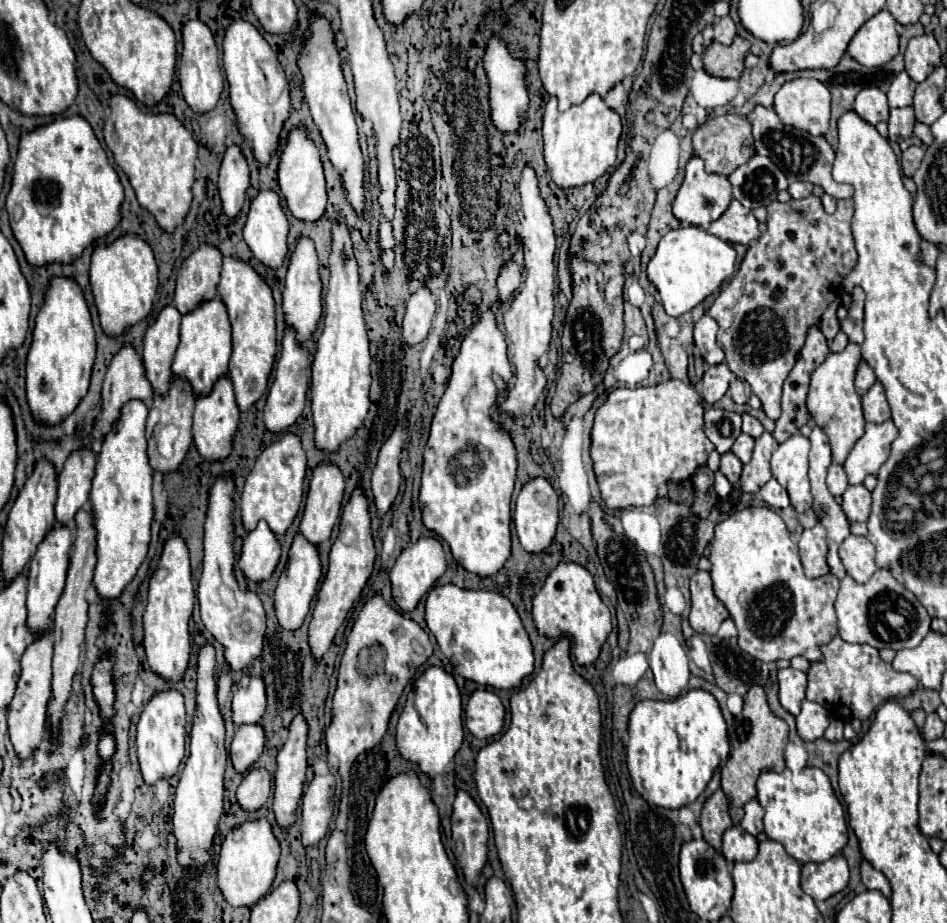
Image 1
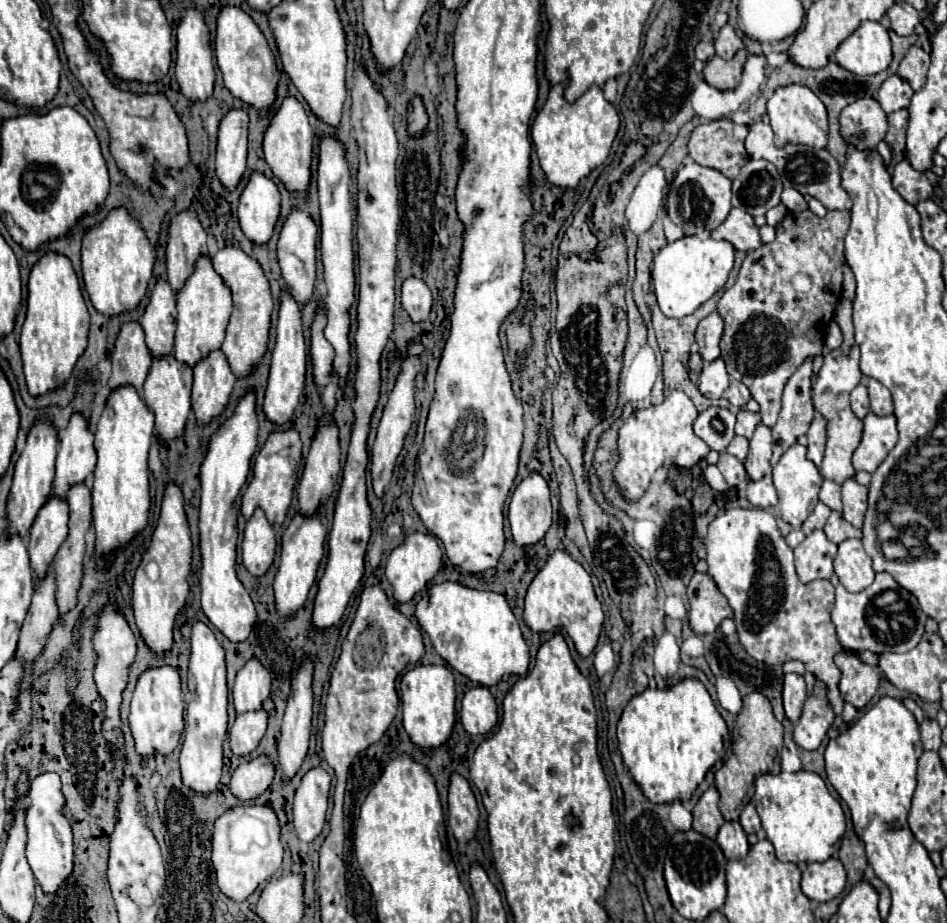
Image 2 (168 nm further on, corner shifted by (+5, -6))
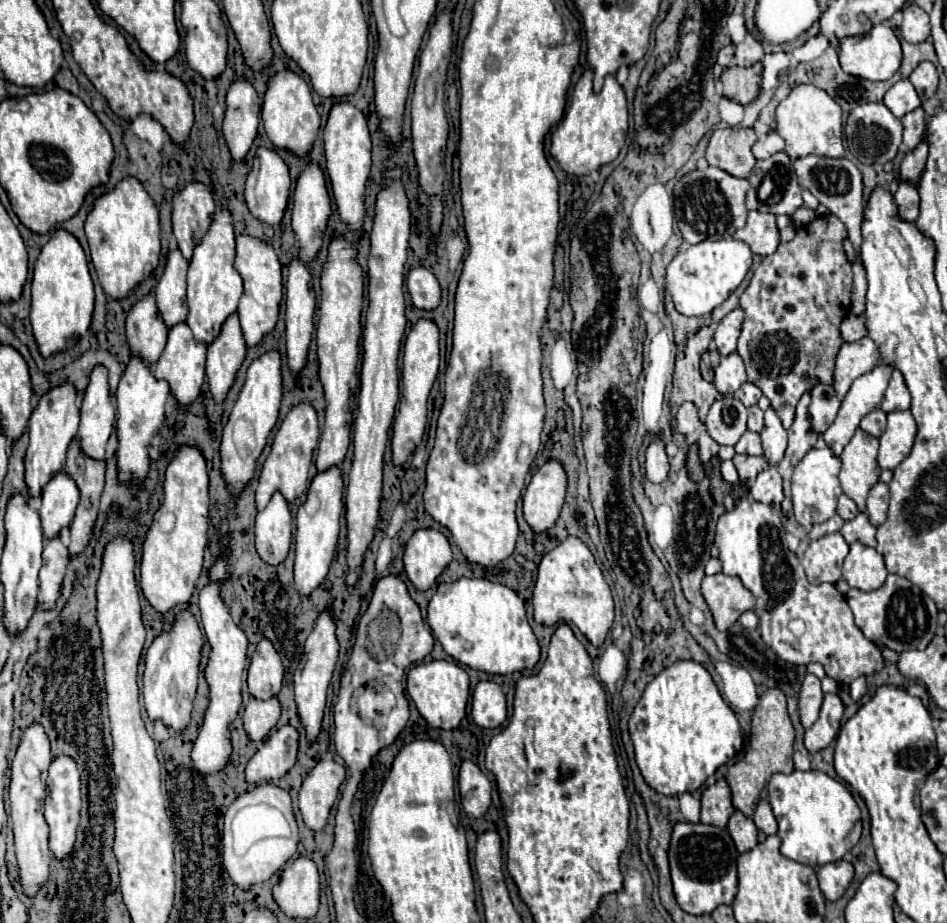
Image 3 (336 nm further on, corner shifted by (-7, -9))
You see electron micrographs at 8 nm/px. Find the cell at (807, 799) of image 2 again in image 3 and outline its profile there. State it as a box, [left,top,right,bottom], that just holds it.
[769,772,861,866]

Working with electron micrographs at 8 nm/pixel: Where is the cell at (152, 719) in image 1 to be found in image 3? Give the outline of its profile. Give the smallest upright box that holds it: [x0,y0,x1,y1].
[143,610,203,734]

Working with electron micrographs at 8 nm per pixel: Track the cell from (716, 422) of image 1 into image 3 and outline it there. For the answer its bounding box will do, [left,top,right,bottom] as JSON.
[705,396,747,446]

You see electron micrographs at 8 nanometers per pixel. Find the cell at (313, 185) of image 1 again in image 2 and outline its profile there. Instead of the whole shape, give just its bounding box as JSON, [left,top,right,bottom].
[263,97,313,195]

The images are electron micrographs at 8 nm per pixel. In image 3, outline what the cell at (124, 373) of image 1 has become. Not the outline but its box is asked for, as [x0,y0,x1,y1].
[127,292,169,366]

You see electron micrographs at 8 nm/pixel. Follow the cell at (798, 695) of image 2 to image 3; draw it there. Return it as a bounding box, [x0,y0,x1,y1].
[799,674,823,730]

